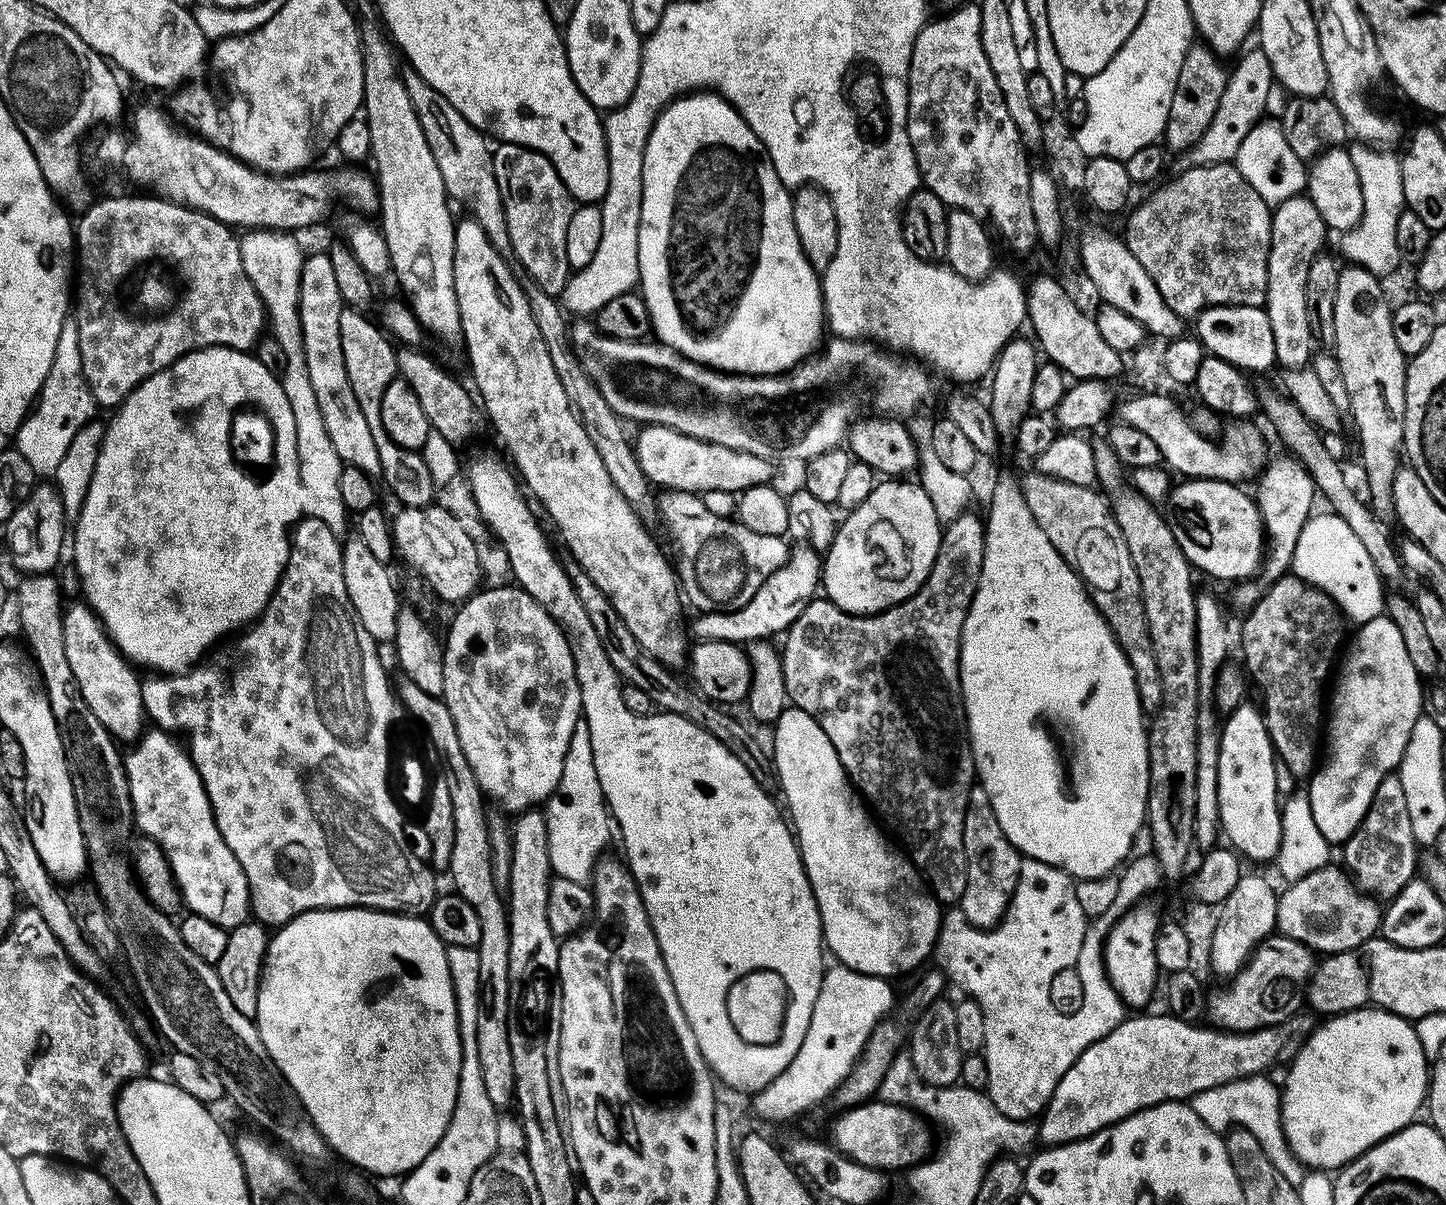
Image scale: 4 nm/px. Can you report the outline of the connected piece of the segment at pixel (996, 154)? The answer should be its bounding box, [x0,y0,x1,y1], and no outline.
[908,2,1038,252]

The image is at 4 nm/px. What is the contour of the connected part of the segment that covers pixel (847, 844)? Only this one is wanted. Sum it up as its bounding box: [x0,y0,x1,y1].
[774,706,942,978]

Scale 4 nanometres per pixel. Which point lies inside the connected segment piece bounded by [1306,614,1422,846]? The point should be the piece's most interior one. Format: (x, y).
(1376, 700)

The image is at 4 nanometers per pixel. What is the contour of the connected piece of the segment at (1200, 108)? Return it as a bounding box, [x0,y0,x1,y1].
[1163,42,1229,154]

